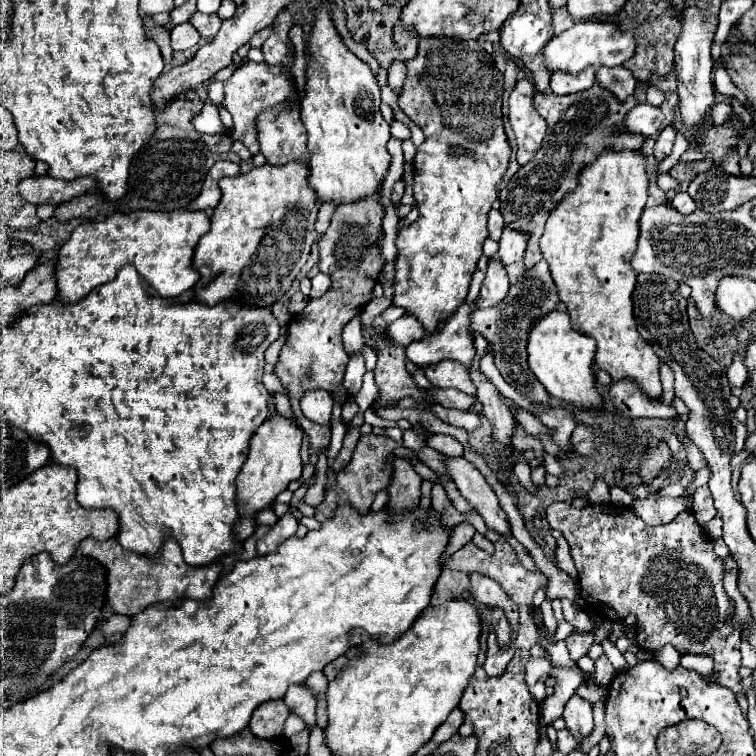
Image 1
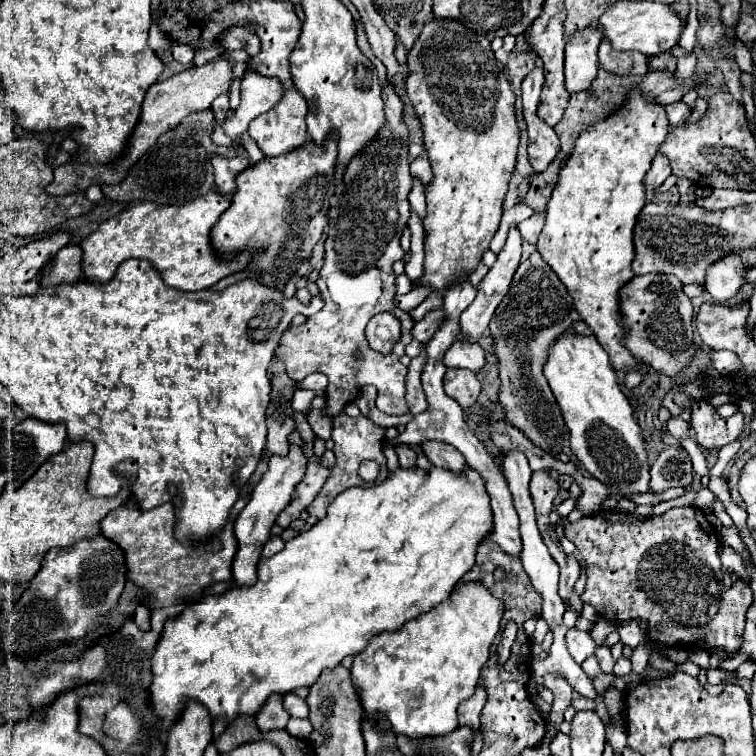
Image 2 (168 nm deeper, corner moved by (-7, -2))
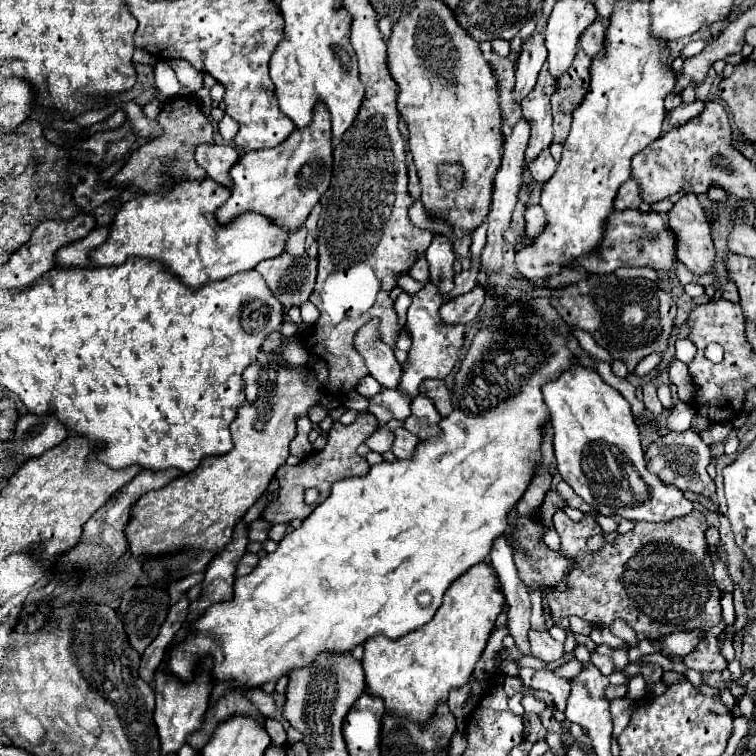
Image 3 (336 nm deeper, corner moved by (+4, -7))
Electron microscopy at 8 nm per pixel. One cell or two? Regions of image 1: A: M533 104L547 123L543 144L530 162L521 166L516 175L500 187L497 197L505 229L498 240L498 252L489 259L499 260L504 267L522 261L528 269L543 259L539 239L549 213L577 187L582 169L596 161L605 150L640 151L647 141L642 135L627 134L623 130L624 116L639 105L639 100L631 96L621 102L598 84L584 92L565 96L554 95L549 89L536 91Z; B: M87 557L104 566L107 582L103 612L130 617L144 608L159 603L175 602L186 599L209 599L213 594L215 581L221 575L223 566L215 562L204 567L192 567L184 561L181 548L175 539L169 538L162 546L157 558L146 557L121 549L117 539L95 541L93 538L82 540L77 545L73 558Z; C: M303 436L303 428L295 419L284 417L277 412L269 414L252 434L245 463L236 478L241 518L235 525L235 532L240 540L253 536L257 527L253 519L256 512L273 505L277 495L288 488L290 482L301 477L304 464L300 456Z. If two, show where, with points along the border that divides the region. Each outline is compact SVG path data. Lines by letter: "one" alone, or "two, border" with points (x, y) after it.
A: two, border (505, 228), (520, 229), (527, 235), (526, 247), (521, 260)
B: one
C: one

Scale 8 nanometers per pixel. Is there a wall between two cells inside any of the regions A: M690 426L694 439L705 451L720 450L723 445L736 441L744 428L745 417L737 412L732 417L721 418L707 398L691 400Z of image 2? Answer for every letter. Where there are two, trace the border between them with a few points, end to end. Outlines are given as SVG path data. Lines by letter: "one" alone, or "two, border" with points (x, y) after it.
A: one

